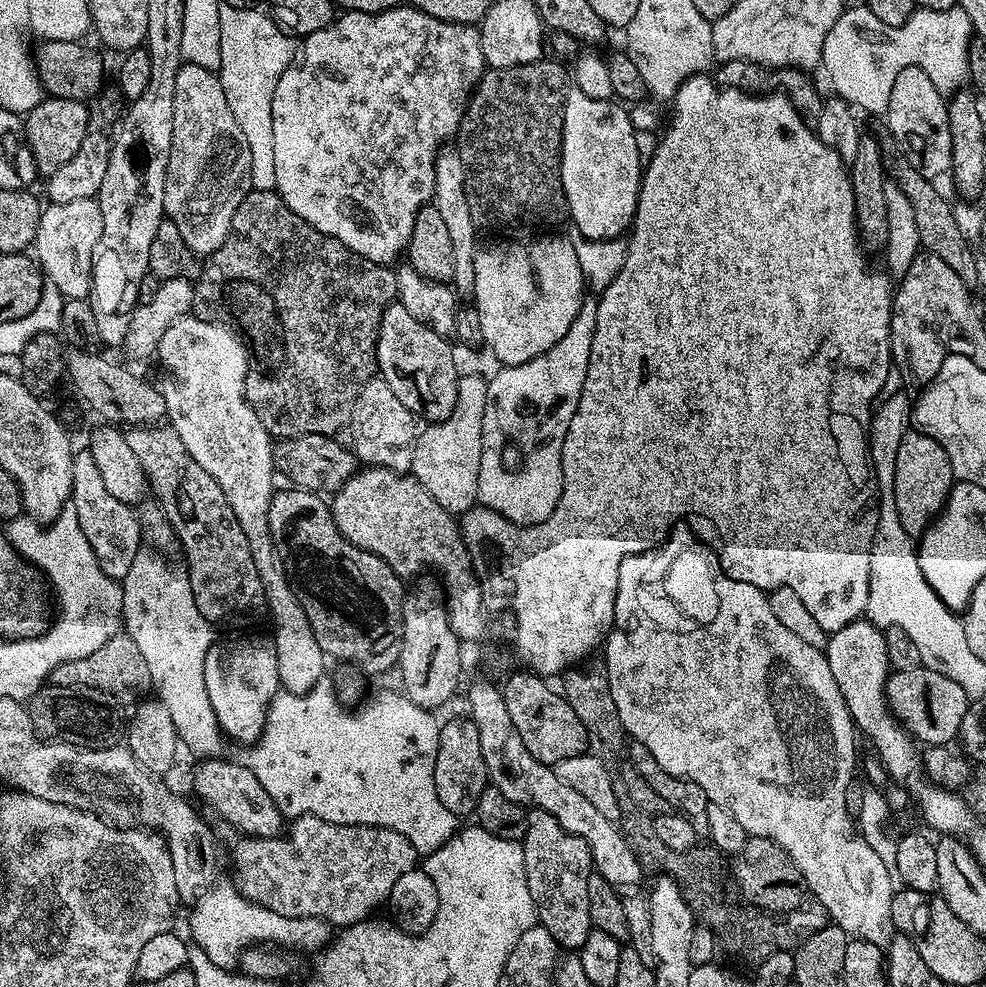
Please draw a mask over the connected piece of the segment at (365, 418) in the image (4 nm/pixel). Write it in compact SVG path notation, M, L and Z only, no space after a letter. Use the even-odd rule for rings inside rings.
M379 376L372 377L359 392L354 410L351 411L349 437L353 444L352 450L363 465L409 473L420 433L419 425L417 427L416 424L418 425L417 417L395 397L394 390Z

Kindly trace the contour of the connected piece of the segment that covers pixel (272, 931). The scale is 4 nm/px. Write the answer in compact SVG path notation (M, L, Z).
M213 883L197 895L191 905L191 939L220 968L231 969L237 963L241 951L249 946L279 946L284 950L301 948L304 952L315 953L323 949L334 935L333 925L313 916L283 916L261 904L248 900L235 883Z

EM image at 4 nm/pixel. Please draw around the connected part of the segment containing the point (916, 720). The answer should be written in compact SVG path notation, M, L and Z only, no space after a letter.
M923 666L914 670L893 671L887 681L886 693L889 710L914 741L924 746L951 745L959 737L970 698L966 690L962 690L958 682L946 678L946 674L938 674Z

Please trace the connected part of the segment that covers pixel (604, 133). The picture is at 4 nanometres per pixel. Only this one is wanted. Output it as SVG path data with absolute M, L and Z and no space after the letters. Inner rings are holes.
M574 86L569 87L564 98L560 185L568 203L568 216L576 223L576 232L587 240L615 240L623 237L631 229L632 219L636 216L642 157L635 141L636 128L632 125L629 109L615 102L620 103L612 98L589 98Z

